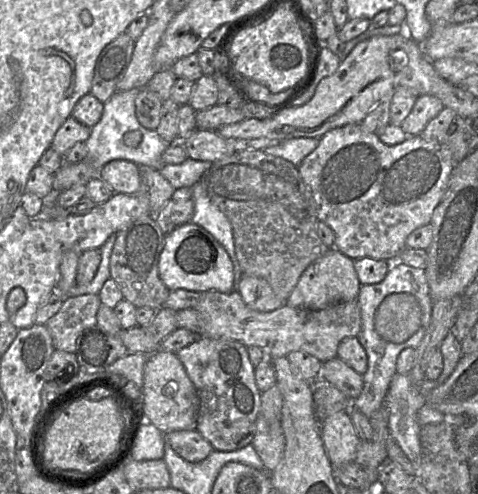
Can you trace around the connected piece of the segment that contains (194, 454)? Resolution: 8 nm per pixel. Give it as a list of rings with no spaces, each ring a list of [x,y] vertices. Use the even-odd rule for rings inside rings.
[[[197,430],[172,431],[165,440],[184,460],[198,463],[206,459],[214,447]]]

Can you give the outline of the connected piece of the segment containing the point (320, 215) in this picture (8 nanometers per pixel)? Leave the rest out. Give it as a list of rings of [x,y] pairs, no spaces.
[[[350,124],[325,133],[319,139],[317,148],[297,168],[312,192],[318,220],[334,232],[334,248],[352,260],[368,257],[386,260],[393,265],[406,247],[408,235],[430,223],[455,165],[447,147],[437,141],[426,141],[417,135],[407,137],[400,144],[388,146],[377,135],[364,131],[360,124]]]

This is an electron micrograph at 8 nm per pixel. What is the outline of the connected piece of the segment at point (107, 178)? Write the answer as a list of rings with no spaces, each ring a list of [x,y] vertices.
[[[110,161],[100,170],[97,177],[106,182],[114,193],[130,195],[140,190],[139,166],[131,161]]]

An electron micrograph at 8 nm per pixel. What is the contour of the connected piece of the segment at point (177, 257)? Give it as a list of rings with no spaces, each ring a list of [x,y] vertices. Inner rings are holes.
[[[192,222],[166,234],[159,256],[158,272],[170,291],[186,289],[195,292],[229,293],[234,287],[234,268],[228,253],[206,229]]]

